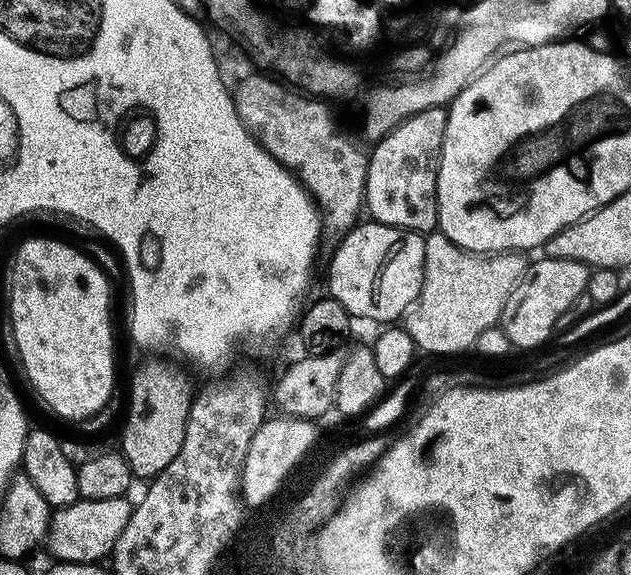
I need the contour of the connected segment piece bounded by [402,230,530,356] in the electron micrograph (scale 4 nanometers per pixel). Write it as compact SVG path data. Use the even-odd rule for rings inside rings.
M438 230L427 233L424 236L424 277L422 278L422 286L420 287L420 297L418 297L415 304L408 309L406 315L403 317L402 327L408 331L410 338L416 343L416 347L421 353L433 352L436 356L452 356L455 352L464 352L467 348L471 349L476 343L478 334L482 334L482 330L493 327L499 321L502 310L506 306L506 298L510 298L510 290L514 290L516 283L523 278L529 263L529 257L518 252L493 252L491 254L467 252L458 246L454 246L454 242L450 242L450 238L446 238Z

